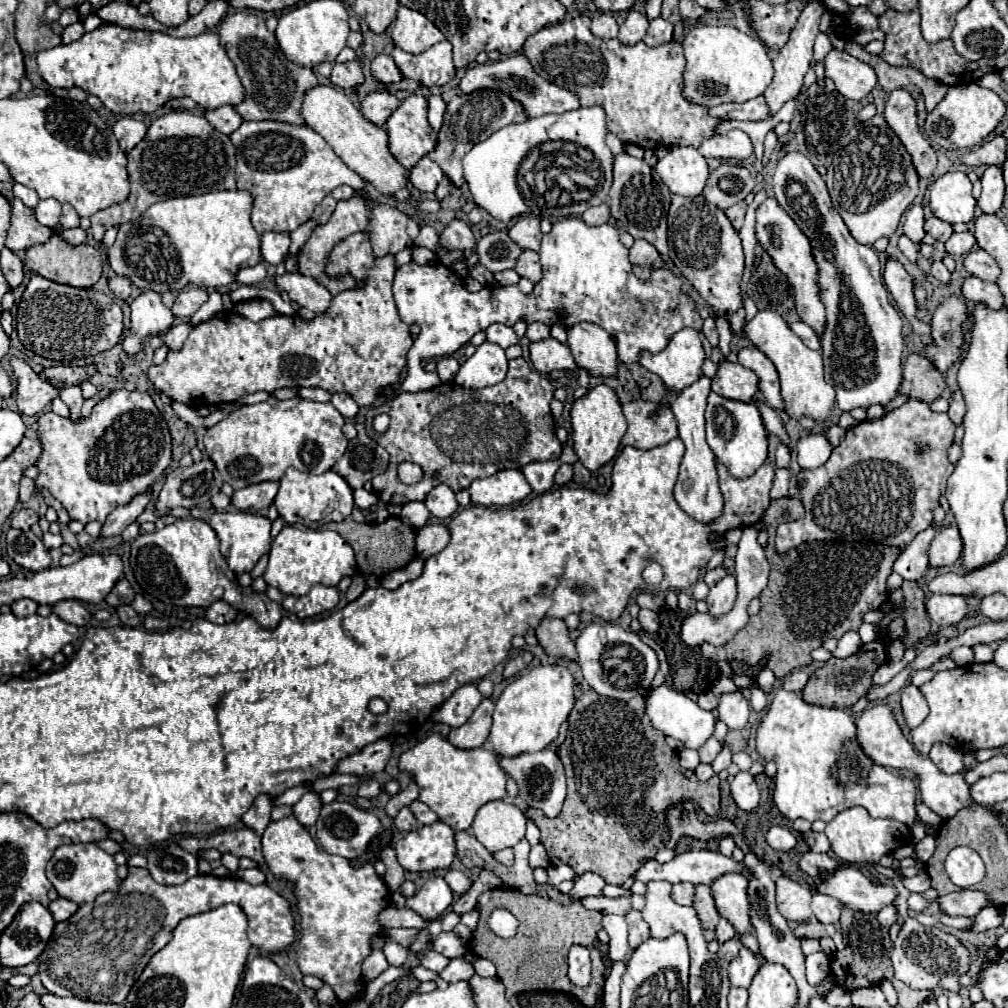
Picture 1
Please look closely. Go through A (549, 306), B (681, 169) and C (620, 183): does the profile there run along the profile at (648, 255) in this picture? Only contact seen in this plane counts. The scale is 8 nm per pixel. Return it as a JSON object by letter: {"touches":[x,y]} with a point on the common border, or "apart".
{"A":{"touches":[628,258]},"B":"apart","C":{"touches":[651,243]}}

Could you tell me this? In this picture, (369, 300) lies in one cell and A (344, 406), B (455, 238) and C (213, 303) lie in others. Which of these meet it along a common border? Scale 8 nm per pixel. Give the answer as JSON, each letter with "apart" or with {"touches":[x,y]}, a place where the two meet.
{"A":{"touches":[349,395]},"B":"apart","C":{"touches":[208,319]}}

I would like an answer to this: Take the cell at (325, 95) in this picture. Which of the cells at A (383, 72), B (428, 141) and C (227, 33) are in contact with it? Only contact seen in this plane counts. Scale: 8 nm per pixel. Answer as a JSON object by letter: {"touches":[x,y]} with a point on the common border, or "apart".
{"A":"apart","B":{"touches":[392,154]},"C":{"touches":[302,103]}}

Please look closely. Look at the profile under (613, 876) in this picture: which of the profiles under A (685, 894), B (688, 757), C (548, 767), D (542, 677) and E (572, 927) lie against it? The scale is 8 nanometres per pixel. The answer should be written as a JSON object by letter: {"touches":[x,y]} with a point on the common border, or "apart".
{"A":"apart","B":{"touches":[681,764]},"C":{"touches":[565,794]},"D":{"touches":[572,709]},"E":"apart"}

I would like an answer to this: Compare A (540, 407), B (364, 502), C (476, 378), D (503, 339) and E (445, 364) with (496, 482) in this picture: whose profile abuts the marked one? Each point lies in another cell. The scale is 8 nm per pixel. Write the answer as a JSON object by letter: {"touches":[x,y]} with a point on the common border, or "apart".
{"A":{"touches":[493,473]},"B":"apart","C":"apart","D":"apart","E":"apart"}

